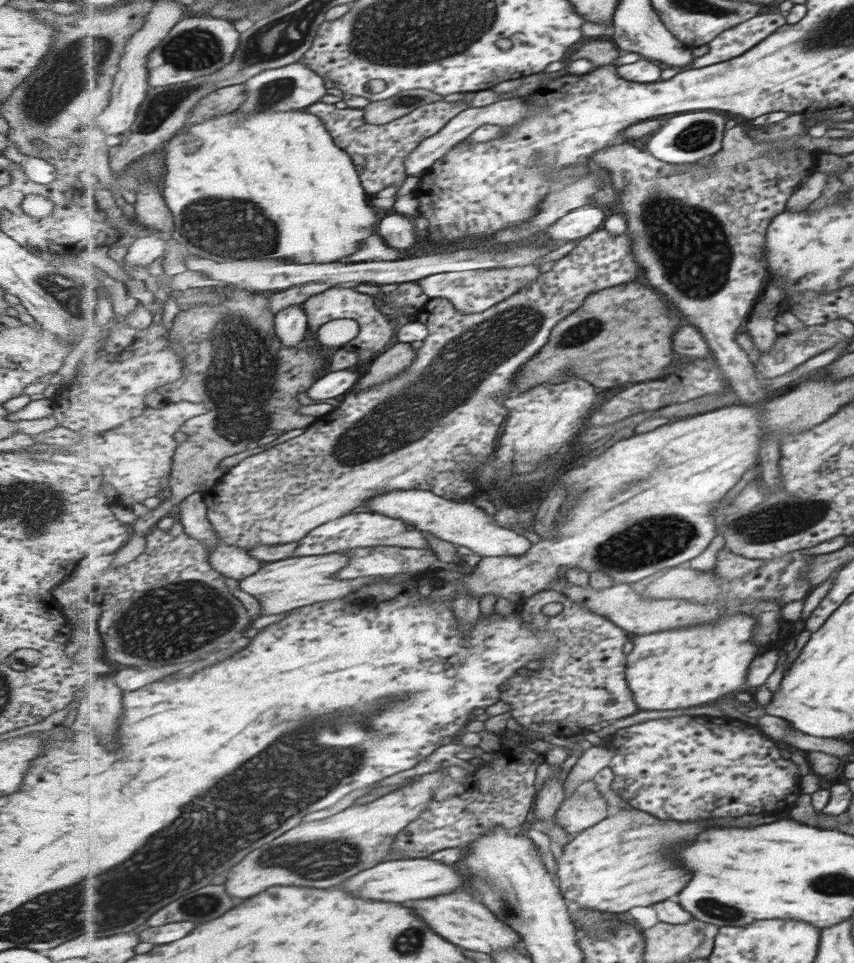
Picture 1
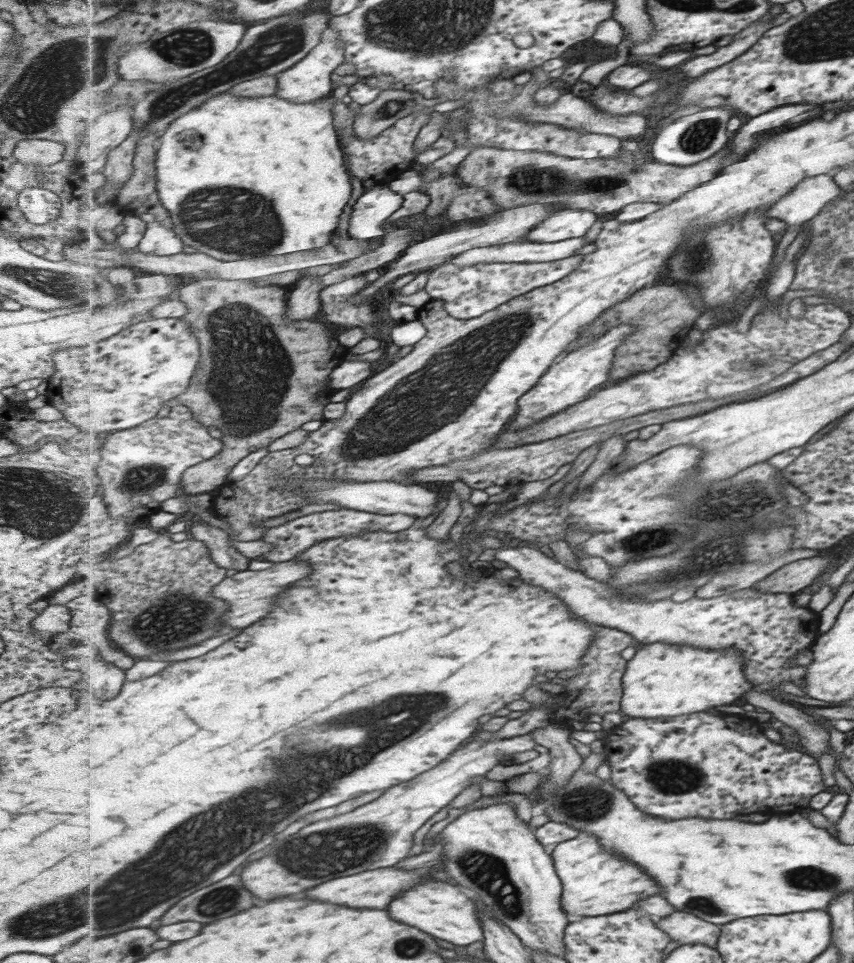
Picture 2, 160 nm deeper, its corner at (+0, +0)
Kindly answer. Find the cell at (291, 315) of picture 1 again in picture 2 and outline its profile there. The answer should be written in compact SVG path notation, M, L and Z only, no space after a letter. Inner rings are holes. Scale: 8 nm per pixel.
M308 276L295 283L296 287L291 291L288 299L288 315L293 323L314 318L315 314L322 310L321 293L324 286L320 280L322 280L322 276Z

